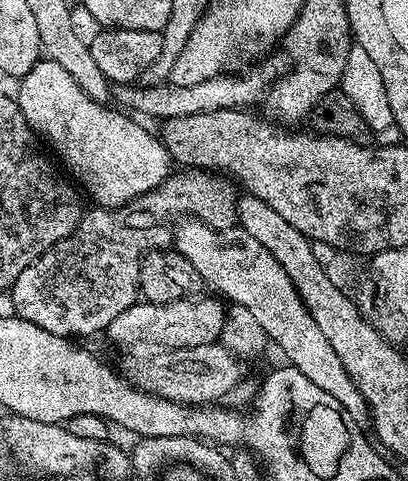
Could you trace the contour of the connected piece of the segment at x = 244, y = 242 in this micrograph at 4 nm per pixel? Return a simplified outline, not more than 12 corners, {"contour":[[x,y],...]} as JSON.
{"contour":[[180,218],[174,248],[291,367],[369,423],[366,398],[258,238]]}

